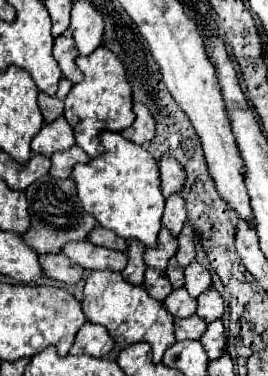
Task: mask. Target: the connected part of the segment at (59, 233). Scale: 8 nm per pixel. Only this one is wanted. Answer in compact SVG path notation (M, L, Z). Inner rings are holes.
M50 174L42 176L34 184L30 184L24 190L28 198L28 210L30 210L30 228L26 234L22 234L22 240L26 246L36 250L38 254L48 252L60 252L62 246L70 240L86 240L86 234L96 226L96 218L90 216L76 194L76 186L72 178L52 178Z

